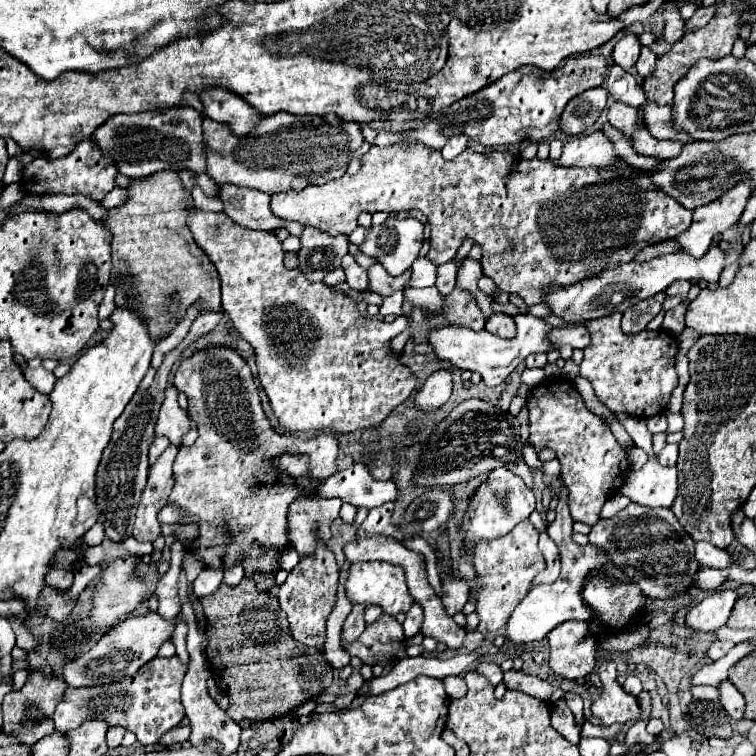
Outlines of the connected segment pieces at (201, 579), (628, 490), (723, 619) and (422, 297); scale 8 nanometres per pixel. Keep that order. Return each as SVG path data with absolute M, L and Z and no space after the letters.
M205 567L195 579L195 595L201 599L203 595L211 595L223 581L223 569Z
M655 453L647 455L649 459L639 471L629 471L619 493L639 505L671 507L677 495L677 469L659 465Z
M713 591L699 605L689 609L685 615L685 625L697 631L717 631L727 623L735 601L735 591Z
M407 287L403 291L403 299L411 301L413 307L421 307L425 309L429 315L439 315L443 311L445 305L445 295L441 295L437 291L437 287L425 287L425 289L417 289L417 287Z

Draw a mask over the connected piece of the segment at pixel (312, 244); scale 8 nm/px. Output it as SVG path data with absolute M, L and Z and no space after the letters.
M303 227L299 235L301 249L297 253L299 271L309 281L323 281L325 275L341 265L341 257L347 253L349 237L347 235L329 235L317 227Z

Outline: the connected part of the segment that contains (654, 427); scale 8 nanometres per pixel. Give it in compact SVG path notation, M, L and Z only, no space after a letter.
M661 413L653 417L648 417L645 421L649 433L661 433L667 429L667 417Z

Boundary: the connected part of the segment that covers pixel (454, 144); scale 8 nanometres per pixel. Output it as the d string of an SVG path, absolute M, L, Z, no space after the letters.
M455 135L455 137L451 137L447 141L447 145L441 149L443 159L455 159L467 147L467 141L469 141L467 135Z

